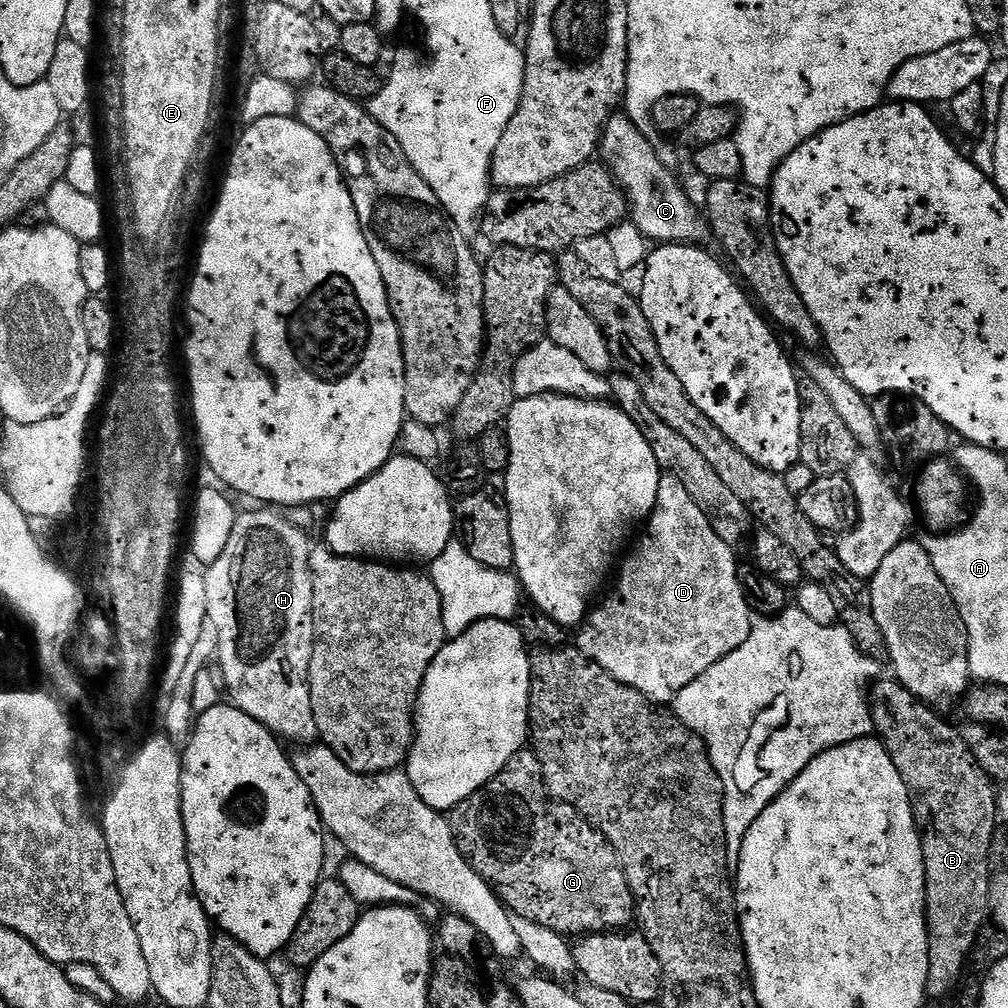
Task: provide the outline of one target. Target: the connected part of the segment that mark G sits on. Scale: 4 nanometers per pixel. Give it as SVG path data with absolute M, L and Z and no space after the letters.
M525 750L514 754L514 758L510 758L510 762L506 762L503 770L485 788L479 788L474 794L470 794L470 798L466 798L457 808L452 809L450 823L452 833L456 835L456 844L460 847L460 853L471 862L472 869L494 889L505 908L510 912L521 915L522 918L528 918L539 926L549 927L550 930L560 933L565 938L583 938L594 932L624 930L631 925L628 924L631 920L637 919L638 905L630 890L624 868L620 865L620 859L614 850L614 846L605 840L603 834L590 821L584 819L584 815L578 809L572 808L568 804L559 803L549 797L548 790L544 786L542 766L538 762L535 752Z

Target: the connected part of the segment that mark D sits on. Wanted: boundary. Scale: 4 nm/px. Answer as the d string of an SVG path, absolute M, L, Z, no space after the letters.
M661 475L656 505L646 527L636 549L627 553L628 561L616 580L612 600L597 603L589 611L575 633L574 644L598 662L602 670L618 678L618 682L649 696L653 702L672 702L694 678L706 674L714 662L726 658L726 654L738 650L738 646L750 638L754 613L742 594L733 545L722 542L722 538L714 534L708 515L690 498L690 490L686 490L678 478Z

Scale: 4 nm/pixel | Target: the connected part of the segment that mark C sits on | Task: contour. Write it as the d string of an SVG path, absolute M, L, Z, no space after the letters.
M613 114L600 135L599 155L609 172L619 182L624 194L628 198L630 209L630 220L638 230L645 236L648 242L659 242L660 244L695 244L697 246L709 239L710 229L705 213L699 207L691 204L690 198L684 192L683 183L664 165L662 157L656 153L656 148L644 137L645 129L635 124L626 114Z

